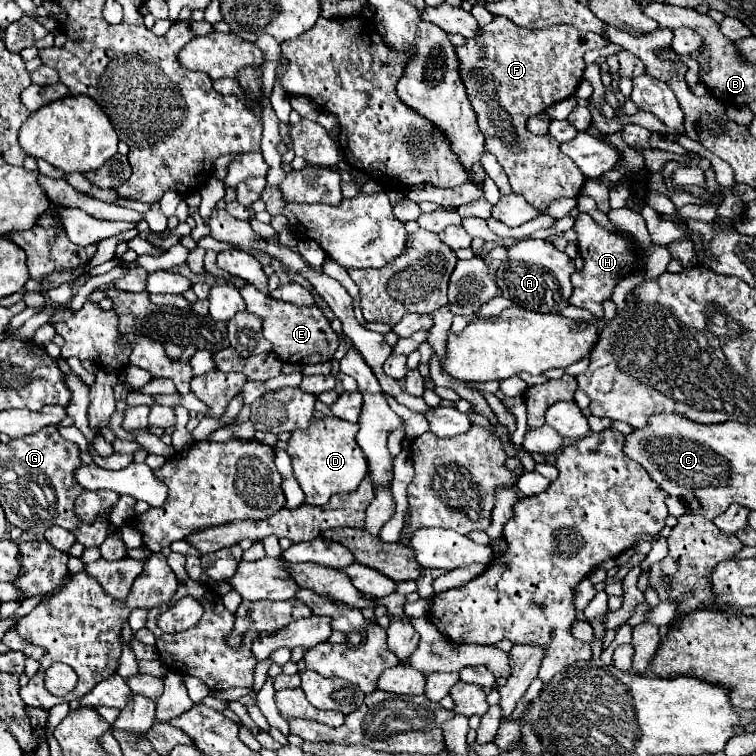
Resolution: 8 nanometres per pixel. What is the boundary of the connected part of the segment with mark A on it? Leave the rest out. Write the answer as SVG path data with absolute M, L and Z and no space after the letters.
M521 239L515 245L507 247L507 259L499 265L495 273L495 281L499 283L501 295L511 299L513 305L539 311L539 313L561 313L567 307L567 299L571 297L571 273L575 271L573 261L567 253L555 249L551 243L543 239Z

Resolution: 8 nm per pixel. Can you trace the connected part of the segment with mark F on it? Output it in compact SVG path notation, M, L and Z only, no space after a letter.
M497 15L493 17L493 21L489 25L479 27L479 29L481 29L481 33L473 39L467 39L465 45L455 47L455 53L457 53L461 81L467 89L471 107L477 115L479 129L485 135L487 151L497 157L497 163L507 173L513 193L521 193L537 211L545 211L549 207L549 203L559 197L577 197L585 183L583 173L577 171L575 163L571 163L571 159L567 159L567 155L563 155L559 151L559 143L555 143L555 139L551 139L549 135L545 135L545 137L531 135L527 131L525 123L531 115L537 115L553 103L562 101L575 93L577 85L583 79L585 51L605 47L607 45L605 39L599 35L591 35L587 31L579 31L571 25L525 29L525 27L517 27L509 19L503 19Z

